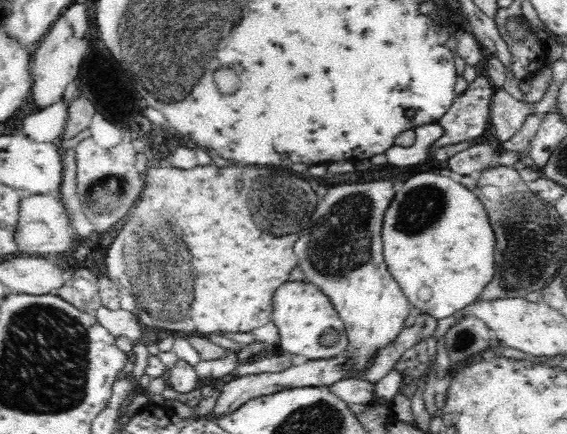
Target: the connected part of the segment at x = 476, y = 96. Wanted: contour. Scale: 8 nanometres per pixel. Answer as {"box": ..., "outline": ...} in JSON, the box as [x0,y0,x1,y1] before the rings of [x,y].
{"box":[433,78,494,149],"outline":[[[477,78],[468,85],[465,93],[454,98],[450,110],[438,120],[444,128],[444,136],[433,145],[433,149],[470,142],[482,136],[488,126],[493,94],[494,85],[486,78]]]}

